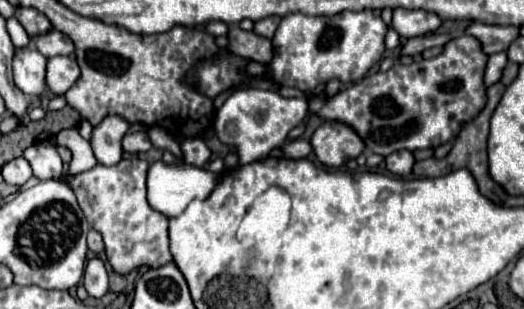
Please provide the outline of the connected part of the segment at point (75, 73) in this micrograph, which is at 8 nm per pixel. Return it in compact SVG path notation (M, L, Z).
M54 56L48 60L46 68L46 86L56 96L68 92L80 78L80 66L74 56Z

